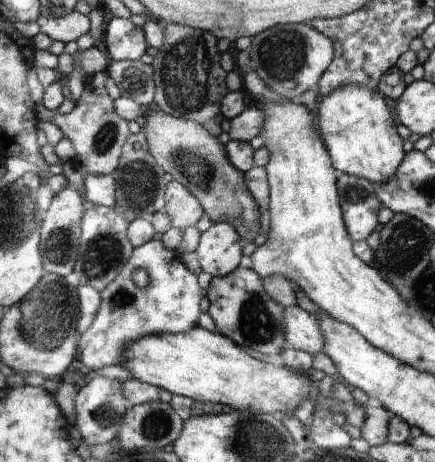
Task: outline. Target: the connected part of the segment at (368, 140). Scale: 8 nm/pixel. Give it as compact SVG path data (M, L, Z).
M396 65L383 75L376 89L352 83L318 99L315 111L320 135L323 135L332 163L338 171L371 180L375 184L388 182L398 173L399 165L404 161L404 143L396 133L396 125L382 95L394 103L400 99L407 86L403 74Z

